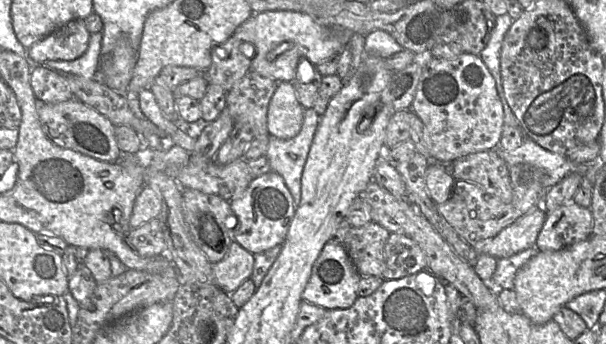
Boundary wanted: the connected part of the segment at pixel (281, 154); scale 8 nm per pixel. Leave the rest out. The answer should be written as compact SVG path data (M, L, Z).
M304 109L304 121L299 134L287 140L270 136L265 153L271 170L280 174L284 179L296 207L301 199L301 179L304 166L320 117L314 109Z

